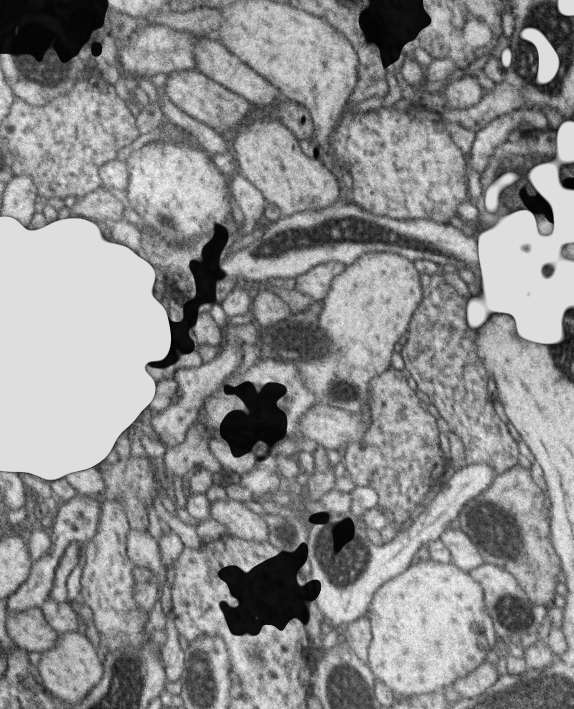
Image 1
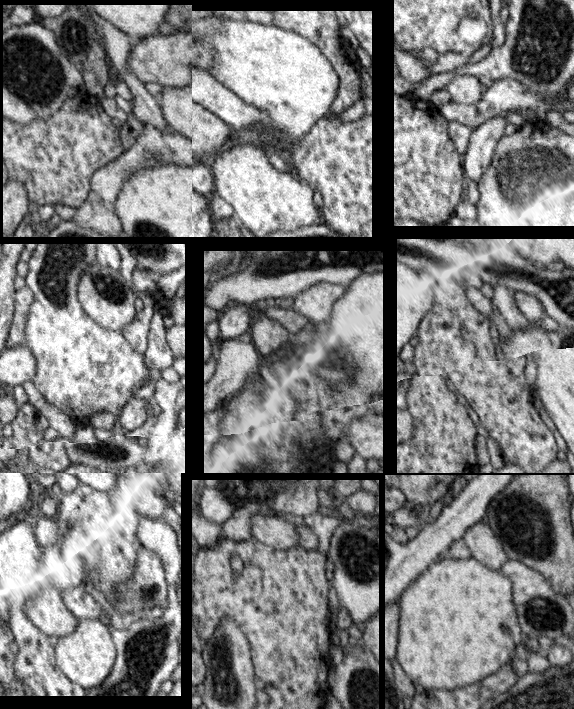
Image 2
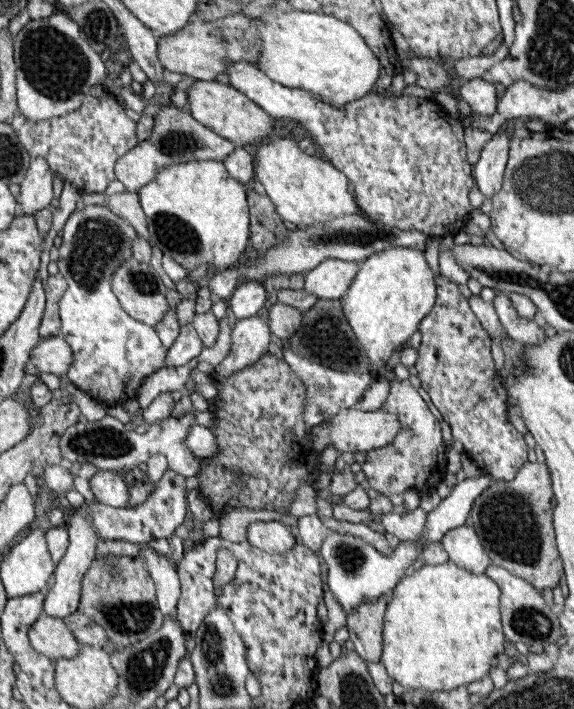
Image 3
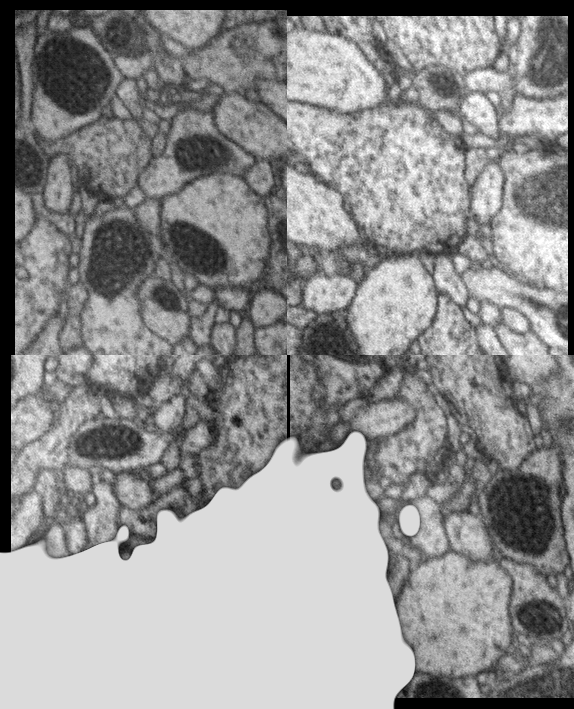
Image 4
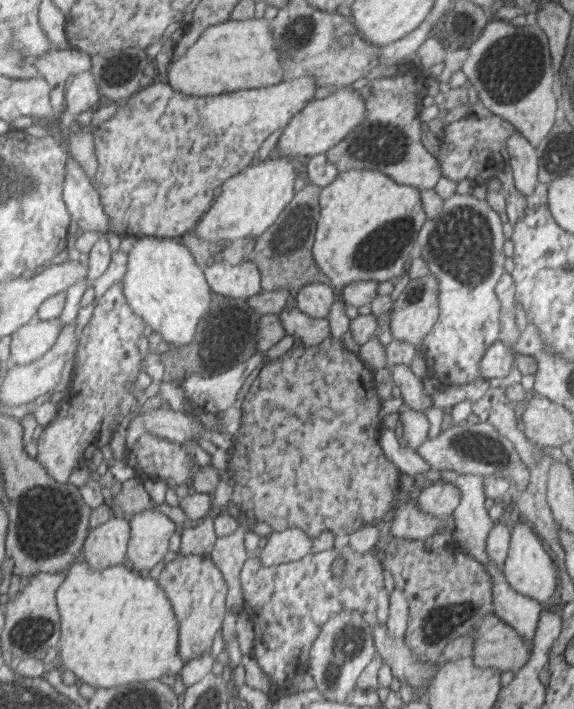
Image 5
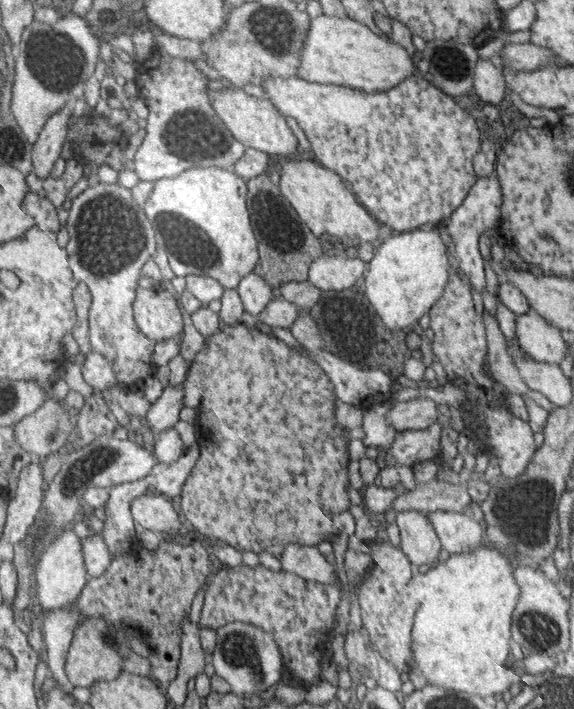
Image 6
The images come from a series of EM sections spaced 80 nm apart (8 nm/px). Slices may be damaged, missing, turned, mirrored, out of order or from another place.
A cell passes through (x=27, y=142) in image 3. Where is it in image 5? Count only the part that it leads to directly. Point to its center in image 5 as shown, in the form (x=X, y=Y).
(x=469, y=147)

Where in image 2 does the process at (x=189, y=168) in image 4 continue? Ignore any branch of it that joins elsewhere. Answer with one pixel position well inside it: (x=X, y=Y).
(x=154, y=148)

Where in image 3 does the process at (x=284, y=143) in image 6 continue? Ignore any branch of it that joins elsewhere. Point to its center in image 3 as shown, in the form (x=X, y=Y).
(x=231, y=115)

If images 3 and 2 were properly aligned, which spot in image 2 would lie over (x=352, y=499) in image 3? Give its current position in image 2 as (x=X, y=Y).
(x=367, y=500)

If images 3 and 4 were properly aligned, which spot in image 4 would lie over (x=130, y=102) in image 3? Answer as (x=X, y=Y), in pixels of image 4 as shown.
(x=145, y=111)

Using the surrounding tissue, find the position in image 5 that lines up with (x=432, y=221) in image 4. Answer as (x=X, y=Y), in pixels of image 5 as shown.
(x=134, y=206)

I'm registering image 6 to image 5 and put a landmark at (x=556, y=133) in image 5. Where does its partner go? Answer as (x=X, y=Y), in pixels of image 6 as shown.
(x=8, y=125)

